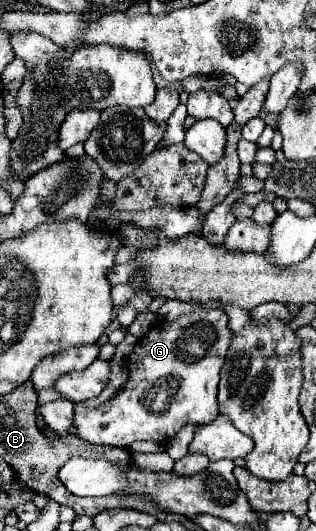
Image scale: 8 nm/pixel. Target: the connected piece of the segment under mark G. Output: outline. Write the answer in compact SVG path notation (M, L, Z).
M200 309L192 315L184 315L172 323L162 321L160 327L152 327L138 339L134 351L128 357L128 381L110 401L108 409L80 409L76 411L78 435L94 445L128 447L134 441L170 441L186 423L204 425L218 417L218 381L228 347L232 341L232 329L228 327L228 315L222 309Z

